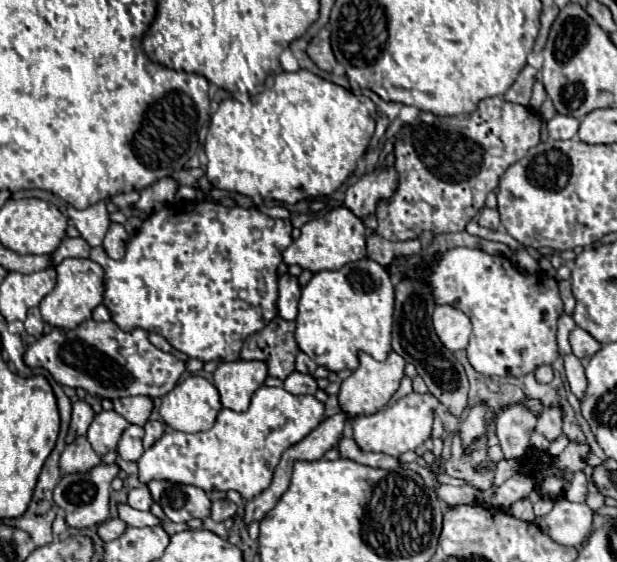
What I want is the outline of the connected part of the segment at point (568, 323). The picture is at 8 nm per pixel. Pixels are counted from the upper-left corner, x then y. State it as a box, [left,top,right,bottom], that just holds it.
[558,315,576,355]

